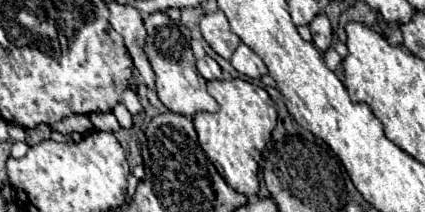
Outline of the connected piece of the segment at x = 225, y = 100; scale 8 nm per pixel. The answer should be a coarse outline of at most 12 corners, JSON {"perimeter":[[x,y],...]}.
{"perimeter":[[212,80],[216,114],[198,142],[240,194],[258,194],[258,162],[276,106],[246,80]]}

